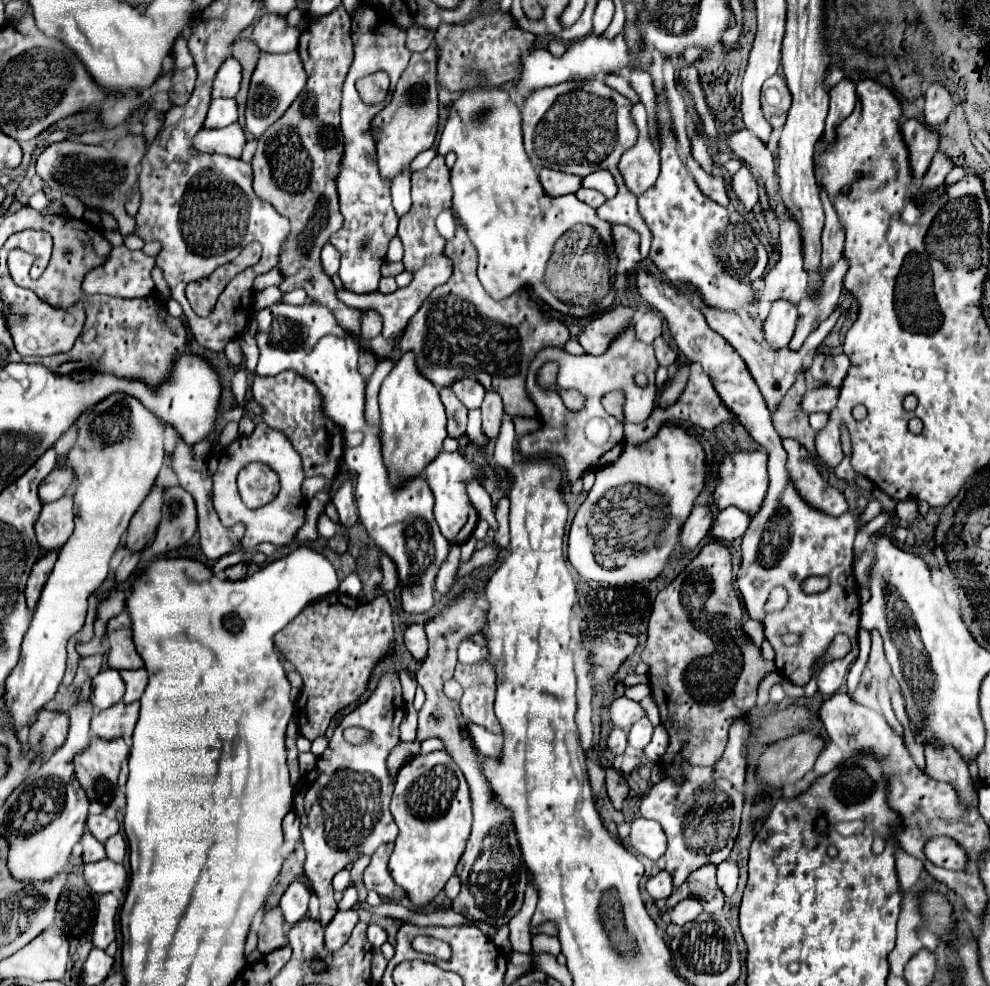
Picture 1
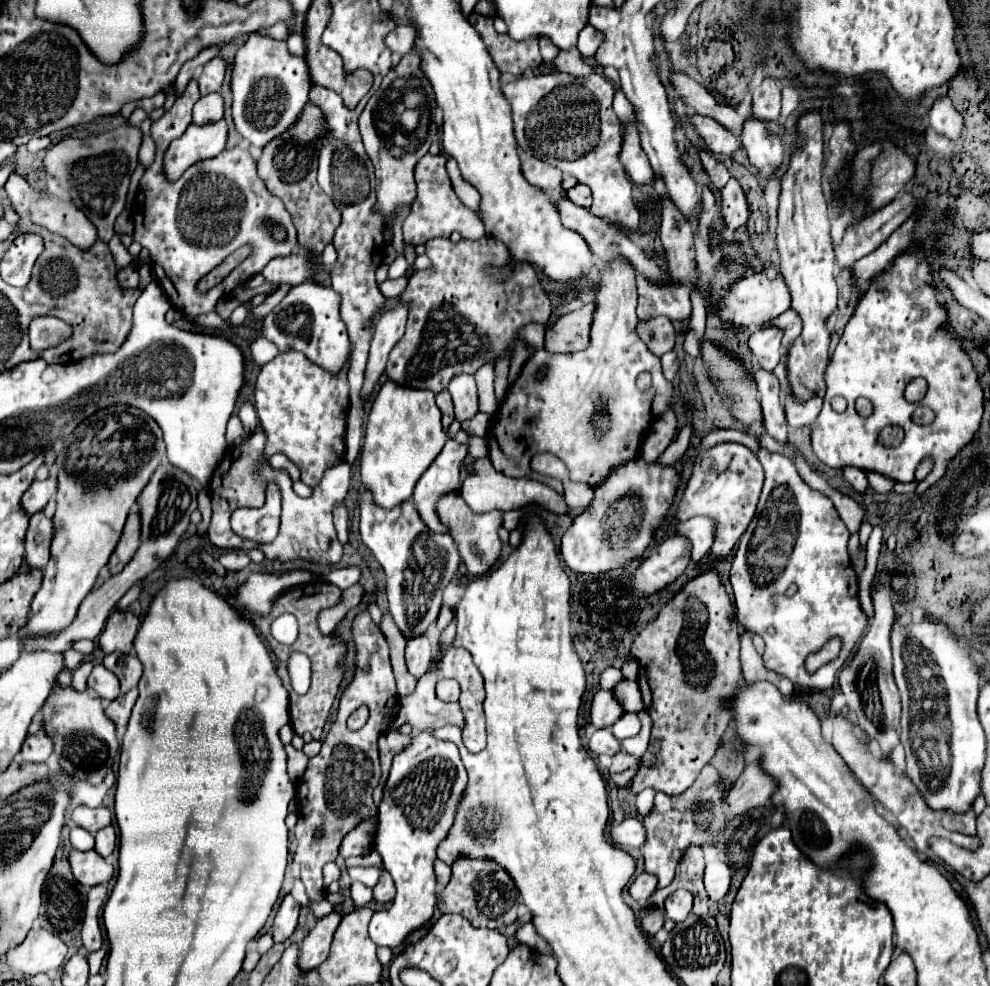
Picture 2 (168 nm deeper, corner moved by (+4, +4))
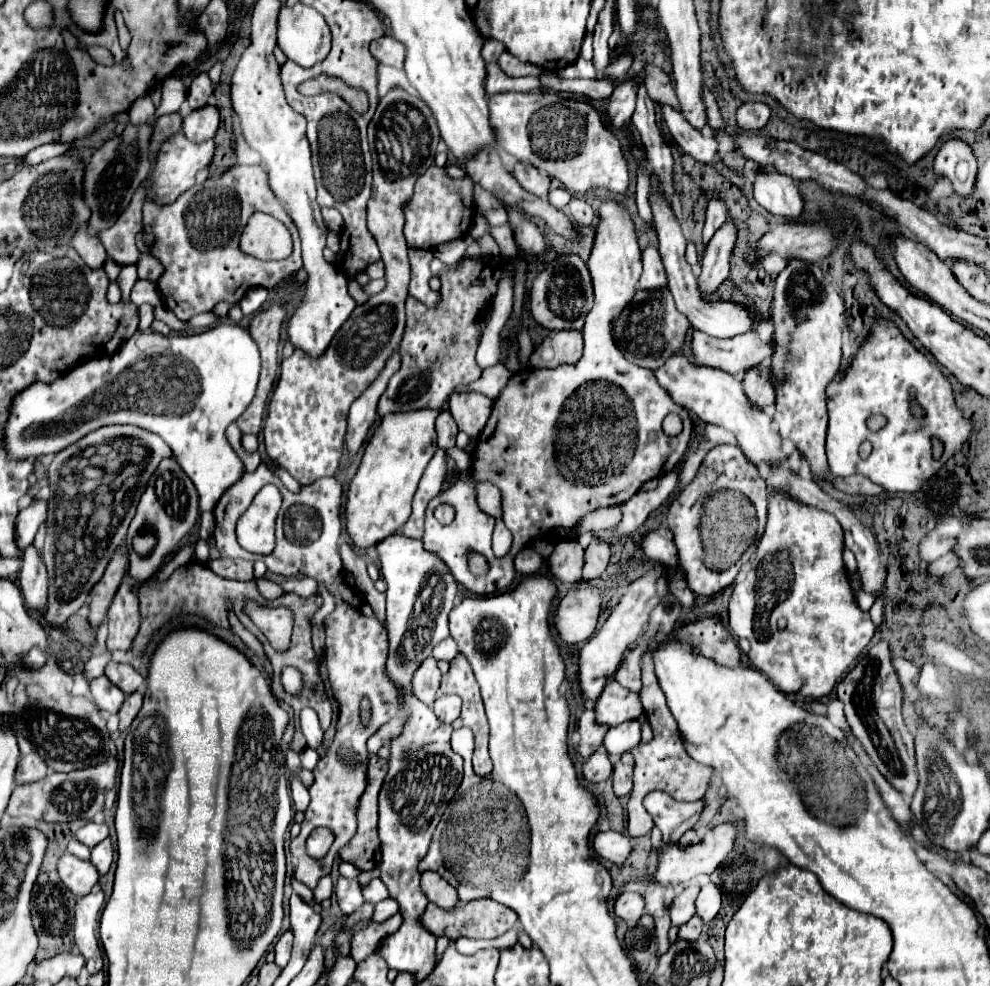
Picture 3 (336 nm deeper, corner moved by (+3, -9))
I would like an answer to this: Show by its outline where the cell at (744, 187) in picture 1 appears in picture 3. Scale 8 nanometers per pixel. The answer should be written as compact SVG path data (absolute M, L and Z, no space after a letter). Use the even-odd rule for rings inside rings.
M725 222L715 236L711 238L711 242L707 244L707 250L703 254L703 272L697 280L701 294L713 294L729 276L729 258L733 252L733 244L735 244L735 236L737 236L737 226L735 222Z

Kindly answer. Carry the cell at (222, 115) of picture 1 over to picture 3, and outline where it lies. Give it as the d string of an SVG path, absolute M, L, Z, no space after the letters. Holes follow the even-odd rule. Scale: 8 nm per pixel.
M203 106L183 118L181 130L191 142L205 142L215 136L219 128L219 110L215 106Z

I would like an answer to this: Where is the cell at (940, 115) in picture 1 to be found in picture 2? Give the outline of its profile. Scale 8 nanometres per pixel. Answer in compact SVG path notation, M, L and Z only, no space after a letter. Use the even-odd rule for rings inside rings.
M938 97L934 101L928 117L930 117L930 125L936 129L936 133L944 133L952 141L956 141L960 137L962 115L956 111L950 97Z

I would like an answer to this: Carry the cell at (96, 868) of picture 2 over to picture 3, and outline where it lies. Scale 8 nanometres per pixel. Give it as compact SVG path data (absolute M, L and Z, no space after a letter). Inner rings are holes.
M63 854L57 864L57 874L65 888L69 888L75 896L85 896L99 882L99 874L91 862L83 862L73 854Z

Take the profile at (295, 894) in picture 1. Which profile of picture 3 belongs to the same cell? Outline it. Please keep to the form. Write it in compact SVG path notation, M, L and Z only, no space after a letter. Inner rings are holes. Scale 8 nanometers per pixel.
M285 932L279 942L275 944L275 964L279 968L285 968L287 962L289 962L289 956L291 956L291 944L293 944L293 938L291 938L291 932Z

